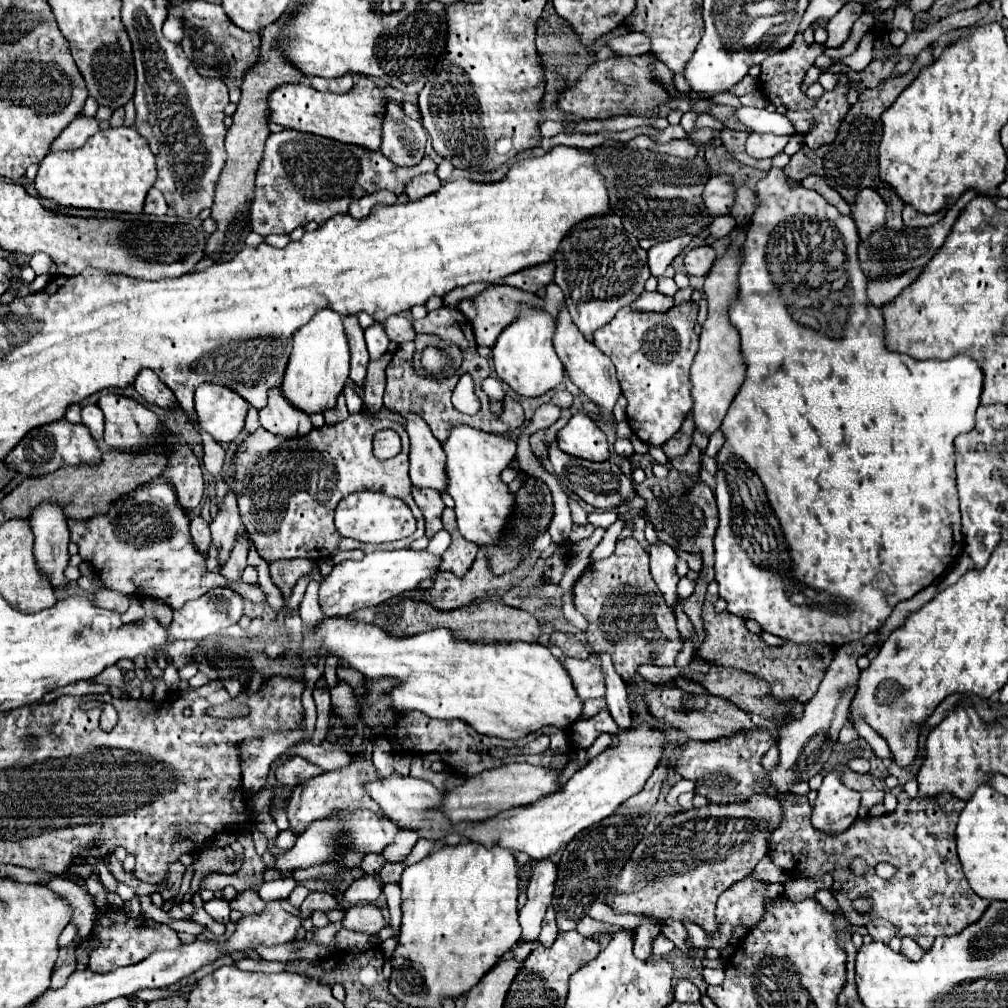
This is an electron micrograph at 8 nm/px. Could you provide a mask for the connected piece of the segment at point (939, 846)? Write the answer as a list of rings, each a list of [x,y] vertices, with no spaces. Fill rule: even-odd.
[[[898,792],[898,806],[894,812],[878,816],[878,818],[862,818],[860,820],[860,836],[824,836],[822,832],[814,830],[810,824],[810,812],[812,806],[806,796],[786,794],[778,796],[782,800],[782,824],[778,830],[774,830],[768,838],[768,856],[770,860],[782,868],[790,878],[814,878],[822,876],[826,872],[832,872],[838,868],[838,884],[846,882],[846,900],[858,898],[858,894],[870,894],[874,898],[874,910],[870,912],[870,918],[886,918],[894,926],[900,928],[900,936],[914,938],[924,950],[930,950],[934,940],[938,936],[954,936],[962,932],[966,926],[974,924],[982,918],[982,912],[990,906],[988,900],[980,898],[972,892],[968,880],[964,878],[962,864],[956,854],[956,840],[954,840],[954,828],[958,822],[958,812],[964,808],[964,800],[958,800],[950,794],[942,794],[936,798],[914,798],[910,800],[906,792]],[[854,856],[866,858],[870,864],[870,870],[866,876],[852,876],[846,872],[846,866],[852,862]],[[880,862],[888,862],[898,868],[898,874],[884,880],[876,874],[874,866]]]

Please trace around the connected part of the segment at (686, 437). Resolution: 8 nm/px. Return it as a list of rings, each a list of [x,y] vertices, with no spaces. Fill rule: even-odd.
[[[688,414],[680,432],[676,432],[676,436],[672,436],[664,446],[662,450],[666,452],[668,458],[676,458],[676,456],[684,456],[692,444],[692,434],[694,434],[694,418]]]

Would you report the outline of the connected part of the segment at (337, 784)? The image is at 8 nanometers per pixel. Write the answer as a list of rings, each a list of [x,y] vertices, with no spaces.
[[[354,758],[354,762],[350,766],[334,770],[334,772],[324,772],[312,780],[308,780],[306,784],[298,786],[286,808],[292,834],[298,836],[298,832],[304,832],[314,820],[322,820],[324,816],[334,816],[338,812],[354,812],[354,810],[380,812],[378,804],[364,790],[364,784],[370,780],[378,780],[378,772],[376,772],[374,764],[370,760]]]

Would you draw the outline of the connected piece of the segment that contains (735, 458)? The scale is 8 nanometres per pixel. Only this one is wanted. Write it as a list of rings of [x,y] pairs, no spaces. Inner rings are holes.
[[[772,168],[772,170],[768,172],[768,176],[766,176],[764,180],[758,182],[758,200],[760,200],[760,202],[758,202],[758,208],[756,208],[756,212],[754,212],[754,216],[752,216],[752,228],[748,230],[748,238],[746,238],[746,242],[744,242],[744,246],[742,246],[744,260],[742,260],[742,268],[740,268],[740,292],[738,292],[738,300],[730,306],[730,320],[732,320],[732,324],[738,328],[740,338],[742,338],[742,356],[744,356],[744,360],[746,360],[746,380],[744,380],[740,392],[736,394],[736,398],[734,398],[734,402],[732,402],[732,406],[730,406],[726,418],[724,418],[724,422],[722,422],[722,432],[724,432],[724,436],[726,436],[726,442],[724,442],[722,450],[720,450],[718,456],[716,456],[716,462],[718,462],[718,474],[716,474],[716,482],[718,482],[718,486],[716,486],[716,504],[718,504],[718,518],[720,518],[720,524],[718,524],[718,530],[716,530],[716,536],[714,536],[714,568],[716,568],[716,582],[720,584],[720,598],[726,600],[726,604],[728,604],[726,610],[728,610],[730,614],[734,614],[734,616],[738,616],[738,618],[744,618],[744,620],[748,620],[748,618],[750,618],[750,620],[756,620],[764,632],[774,634],[774,636],[780,636],[780,638],[790,640],[790,642],[796,642],[796,644],[820,642],[820,644],[828,644],[828,646],[840,648],[840,646],[846,644],[848,640],[850,640],[850,642],[852,642],[852,640],[860,640],[860,636],[866,636],[866,634],[878,630],[878,628],[888,620],[888,616],[892,614],[892,610],[894,610],[894,606],[896,606],[898,602],[908,600],[908,598],[912,598],[914,594],[918,594],[920,590],[924,590],[926,586],[930,586],[938,576],[944,574],[944,570],[950,566],[950,562],[962,552],[964,540],[962,540],[962,532],[960,532],[960,510],[958,510],[958,492],[956,492],[956,474],[954,474],[954,438],[956,438],[958,434],[962,434],[962,432],[970,432],[970,430],[974,428],[974,412],[976,412],[976,408],[978,408],[978,404],[980,404],[980,394],[982,394],[982,370],[980,370],[980,366],[978,366],[972,358],[968,358],[968,356],[964,356],[964,354],[954,356],[954,358],[950,358],[950,360],[912,360],[912,358],[906,356],[906,354],[898,354],[898,352],[888,352],[888,350],[886,350],[886,346],[884,346],[884,328],[882,328],[882,314],[880,314],[880,308],[870,306],[868,300],[866,300],[866,286],[868,286],[868,282],[864,282],[866,278],[864,278],[864,274],[862,274],[862,270],[860,270],[860,266],[858,266],[858,256],[856,256],[856,248],[858,248],[860,238],[858,238],[856,224],[854,224],[854,220],[852,220],[850,216],[842,216],[842,214],[840,214],[834,206],[830,206],[818,192],[806,190],[804,186],[790,188],[788,182],[786,182],[786,174],[782,172],[782,168]],[[806,220],[810,220],[812,224],[814,224],[814,220],[826,220],[828,224],[834,224],[834,228],[838,228],[838,232],[842,232],[842,240],[840,240],[840,236],[836,236],[836,234],[812,236],[812,234],[806,230]],[[806,236],[812,236],[812,250],[810,250],[810,254],[804,254],[802,262],[798,264],[798,246],[800,246],[800,240],[804,240]],[[842,248],[844,248],[844,254],[848,256],[848,266],[844,266],[846,256],[842,256]],[[766,256],[768,256],[772,262],[778,262],[778,264],[772,264],[772,272],[766,272],[766,268],[770,268]],[[798,304],[802,304],[802,306],[808,304],[808,306],[812,306],[812,310],[800,310]],[[754,474],[756,474],[756,478],[760,480],[760,486],[754,486]]]

